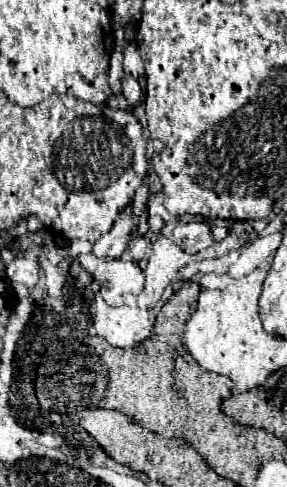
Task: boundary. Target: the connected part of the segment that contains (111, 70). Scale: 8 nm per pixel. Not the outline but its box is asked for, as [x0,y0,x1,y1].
[106,50,124,94]

